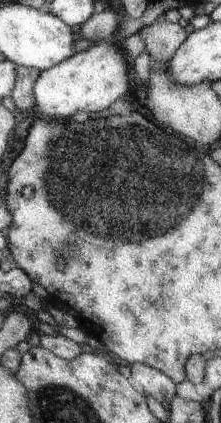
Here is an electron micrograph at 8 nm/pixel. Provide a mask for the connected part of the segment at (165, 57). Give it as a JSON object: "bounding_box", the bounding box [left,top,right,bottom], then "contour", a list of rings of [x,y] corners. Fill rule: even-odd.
{"bounding_box":[139,20,187,64],"contour":[[[155,20],[155,24],[141,28],[139,34],[147,48],[147,56],[151,56],[153,60],[165,62],[165,64],[175,54],[179,44],[187,38],[185,28],[181,28],[179,24],[167,22],[167,20],[165,22]]]}

